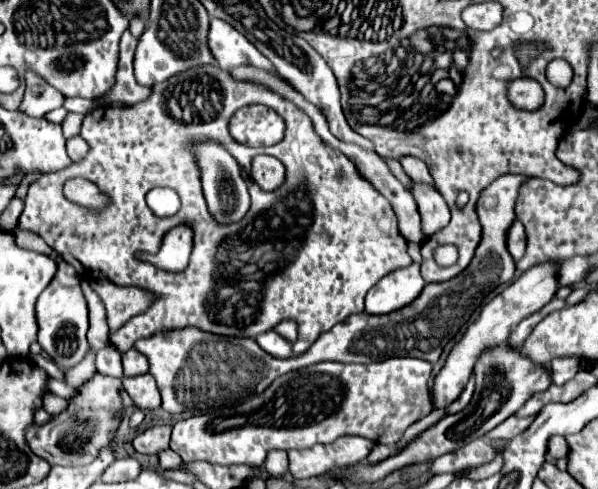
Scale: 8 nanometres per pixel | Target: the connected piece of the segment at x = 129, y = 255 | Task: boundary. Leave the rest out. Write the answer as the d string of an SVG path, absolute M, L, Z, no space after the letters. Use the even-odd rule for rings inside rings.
M202 65L186 73L174 75L170 81L154 85L152 95L132 107L98 107L94 109L94 113L88 113L84 117L80 135L90 147L88 155L80 163L74 163L64 171L42 175L30 185L26 195L26 207L20 215L18 227L38 233L54 251L64 257L64 261L74 265L78 273L82 265L86 273L100 273L112 283L140 287L156 295L152 305L144 313L140 313L140 317L128 319L124 327L120 327L114 335L108 337L110 345L114 345L122 353L132 349L138 339L152 337L152 333L160 331L196 327L218 335L256 337L258 333L276 327L282 319L296 319L298 341L294 355L302 355L304 351L308 351L308 347L316 341L320 333L328 331L352 313L362 313L364 297L372 285L376 285L384 275L408 267L412 263L406 251L406 239L398 231L392 207L380 193L376 193L376 189L366 179L362 179L362 175L348 161L348 157L344 157L332 147L326 147L318 139L306 114L262 85L234 81L220 67ZM252 103L262 103L274 109L284 119L284 123L288 121L288 127L294 129L286 133L280 143L264 149L252 149L234 141L232 135L224 129L224 119L230 119L236 109ZM206 137L220 141L236 157L246 181L248 169L256 155L274 155L286 167L286 183L272 193L262 191L256 183L248 183L252 207L244 215L244 219L232 225L216 223L206 209L200 171L198 165L192 163L192 155L188 151L190 139L194 141ZM72 177L84 177L88 181L94 181L104 193L110 195L110 205L102 213L90 213L64 199L62 187ZM152 187L174 189L180 195L182 209L166 219L156 217L144 201L146 193ZM182 223L190 225L194 233L190 263L184 271L170 273L150 263L142 263L134 257L136 251L146 251L154 255L160 249L166 231Z

